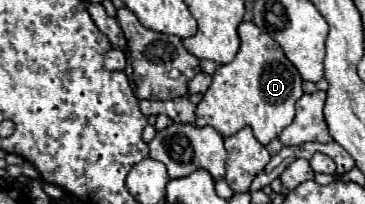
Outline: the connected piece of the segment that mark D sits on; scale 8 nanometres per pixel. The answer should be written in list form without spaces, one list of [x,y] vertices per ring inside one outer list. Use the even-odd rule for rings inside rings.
[[[241,22],[241,46],[233,62],[223,64],[213,74],[213,84],[197,106],[197,126],[213,126],[221,136],[235,134],[245,124],[253,128],[261,144],[269,144],[295,118],[295,102],[303,96],[301,76],[287,60],[281,46],[253,22]]]

